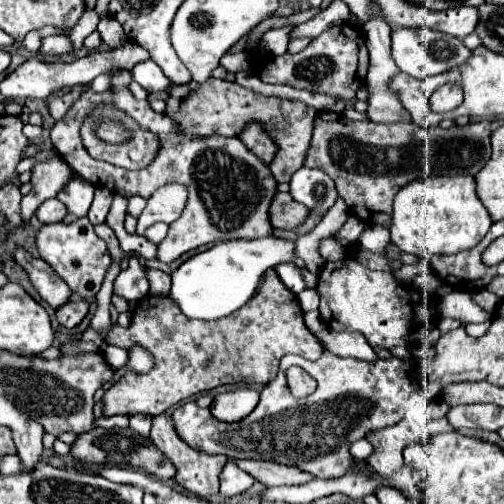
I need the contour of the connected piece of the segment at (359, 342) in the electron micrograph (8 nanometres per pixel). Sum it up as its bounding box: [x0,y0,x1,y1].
[316,328,378,362]

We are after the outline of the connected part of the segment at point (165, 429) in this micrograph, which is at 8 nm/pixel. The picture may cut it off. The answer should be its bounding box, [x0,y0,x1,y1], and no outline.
[152,414,226,500]

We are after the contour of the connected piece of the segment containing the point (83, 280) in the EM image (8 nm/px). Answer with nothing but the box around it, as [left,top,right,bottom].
[36,218,112,300]

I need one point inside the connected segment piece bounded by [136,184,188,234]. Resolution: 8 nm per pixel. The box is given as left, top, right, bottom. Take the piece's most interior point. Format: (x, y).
(166, 206)

